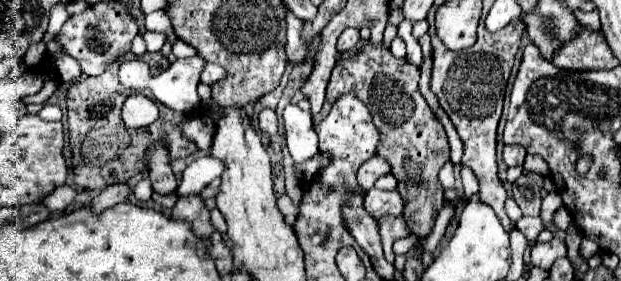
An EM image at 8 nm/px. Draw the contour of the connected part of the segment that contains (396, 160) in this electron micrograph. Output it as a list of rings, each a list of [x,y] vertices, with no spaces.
[[[366,42],[354,60],[338,60],[328,82],[326,102],[322,112],[314,116],[314,124],[330,112],[332,102],[336,102],[342,94],[354,94],[366,104],[376,128],[380,130],[376,154],[388,160],[392,174],[398,178],[398,192],[404,198],[404,220],[412,234],[424,238],[430,234],[434,218],[444,204],[444,188],[438,182],[438,170],[450,160],[450,146],[442,124],[436,120],[418,90],[418,78],[420,70],[414,64],[392,56],[384,44]]]

